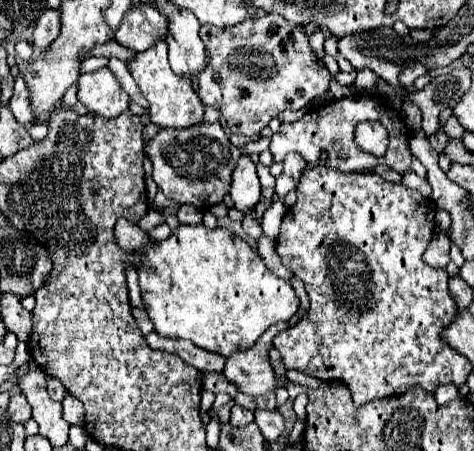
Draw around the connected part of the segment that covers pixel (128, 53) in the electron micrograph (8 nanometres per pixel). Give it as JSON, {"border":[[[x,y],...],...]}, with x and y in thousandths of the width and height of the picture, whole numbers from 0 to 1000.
{"border":[[[234,86],[234,91],[226,91],[226,95],[217,95],[217,100],[200,104],[200,109],[192,109],[192,113],[184,118],[184,126],[209,126],[209,122],[217,122],[217,126],[247,126],[247,131],[272,135],[285,118],[281,118],[276,109],[255,104],[251,95],[243,95],[243,91]]]}

